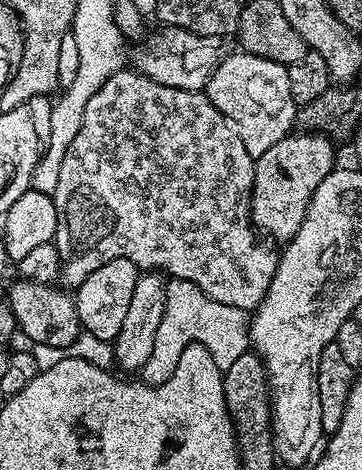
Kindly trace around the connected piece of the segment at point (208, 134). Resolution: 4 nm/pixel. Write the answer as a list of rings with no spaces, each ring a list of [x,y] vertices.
[[[121,69],[118,73],[114,73],[114,77],[110,77],[106,81],[106,85],[102,85],[102,89],[98,89],[98,93],[94,93],[94,97],[90,97],[90,102],[86,105],[86,117],[82,117],[82,129],[78,129],[78,137],[74,137],[74,141],[70,141],[70,149],[66,149],[66,157],[62,157],[62,170],[58,173],[58,189],[54,189],[52,200],[56,206],[58,213],[58,225],[56,226],[55,245],[58,249],[58,257],[60,258],[60,278],[59,282],[65,288],[75,289],[82,285],[82,281],[86,281],[86,277],[90,277],[90,273],[94,273],[94,269],[98,269],[101,265],[106,265],[106,261],[114,261],[115,259],[129,259],[134,261],[134,265],[139,267],[141,272],[158,271],[165,276],[173,279],[185,279],[194,285],[198,285],[198,289],[202,289],[202,293],[214,301],[221,302],[222,305],[234,306],[237,309],[251,313],[262,301],[262,297],[266,297],[266,289],[270,289],[270,281],[274,279],[276,272],[277,252],[271,251],[268,247],[263,247],[256,238],[258,232],[252,226],[252,186],[254,185],[254,169],[256,164],[250,157],[250,153],[246,153],[246,145],[242,145],[242,137],[238,137],[238,133],[232,128],[232,122],[219,111],[204,91],[187,91],[186,89],[174,89],[170,85],[158,85],[158,81],[148,79],[135,69]]]

